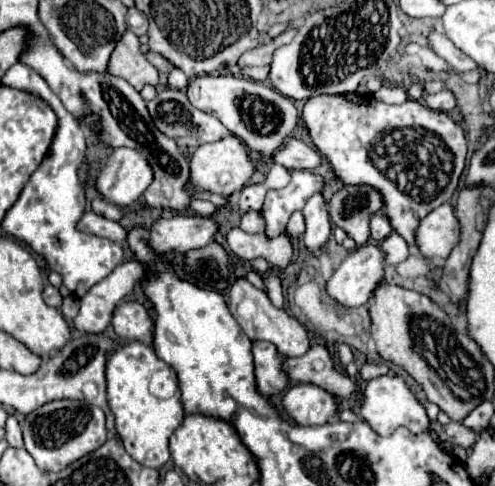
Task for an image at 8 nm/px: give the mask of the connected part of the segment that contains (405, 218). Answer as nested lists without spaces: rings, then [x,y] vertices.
[[[371,93],[357,95],[319,95],[309,97],[303,107],[303,121],[317,151],[327,159],[331,171],[343,185],[371,185],[383,197],[383,217],[391,221],[409,247],[415,247],[415,225],[431,209],[447,203],[459,185],[459,177],[467,159],[467,137],[463,127],[451,119],[449,113],[429,109],[419,101],[405,101],[403,105],[387,105],[377,101]]]

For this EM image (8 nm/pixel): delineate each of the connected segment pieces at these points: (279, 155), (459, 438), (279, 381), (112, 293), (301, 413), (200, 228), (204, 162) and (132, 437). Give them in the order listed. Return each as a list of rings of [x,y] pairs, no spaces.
[[[287,137],[287,141],[283,141],[279,151],[273,153],[273,161],[287,167],[289,171],[315,169],[321,163],[321,155],[309,145],[305,145],[303,141],[295,137]]]
[[[451,421],[449,425],[441,425],[441,423],[431,423],[431,435],[433,439],[441,443],[455,443],[455,445],[461,445],[465,449],[473,447],[475,441],[477,441],[477,433],[473,429],[467,429],[463,423],[455,423]]]
[[[253,341],[253,357],[259,391],[267,397],[285,391],[289,385],[287,373],[283,373],[285,357],[275,353],[275,345],[267,345],[267,341]]]
[[[135,259],[119,265],[109,277],[99,281],[79,301],[79,315],[73,319],[73,327],[81,333],[103,333],[109,325],[113,309],[131,291],[135,281],[145,277],[145,267]]]
[[[301,383],[293,385],[285,393],[283,407],[299,425],[325,425],[331,417],[337,415],[339,403],[325,389]]]
[[[175,215],[171,219],[161,219],[151,227],[149,243],[159,253],[191,251],[209,245],[219,231],[215,217],[201,215]]]
[[[225,137],[217,143],[205,143],[197,147],[197,151],[191,157],[191,185],[225,197],[229,197],[235,191],[241,191],[253,173],[255,173],[255,165],[249,163],[247,149],[239,141],[239,137]]]
[[[131,341],[107,357],[107,397],[109,407],[115,415],[115,427],[123,441],[125,451],[141,465],[161,469],[171,459],[169,437],[183,423],[185,411],[179,397],[157,399],[149,393],[151,369],[167,367],[153,351],[151,345],[141,341]]]

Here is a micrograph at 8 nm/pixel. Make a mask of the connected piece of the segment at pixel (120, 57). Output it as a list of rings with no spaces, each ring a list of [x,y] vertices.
[[[129,29],[125,31],[125,35],[121,37],[121,41],[117,43],[117,47],[111,55],[109,73],[125,79],[137,91],[141,91],[145,85],[157,85],[157,81],[159,81],[159,71],[141,53],[139,39]]]

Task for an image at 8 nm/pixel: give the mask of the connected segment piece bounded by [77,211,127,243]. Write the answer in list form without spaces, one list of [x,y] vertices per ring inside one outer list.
[[[87,211],[79,225],[77,225],[83,233],[91,233],[91,235],[99,235],[99,237],[105,237],[105,239],[111,239],[115,243],[125,243],[127,241],[127,231],[121,227],[121,223],[117,221],[111,221],[111,219],[105,219],[93,211]]]

